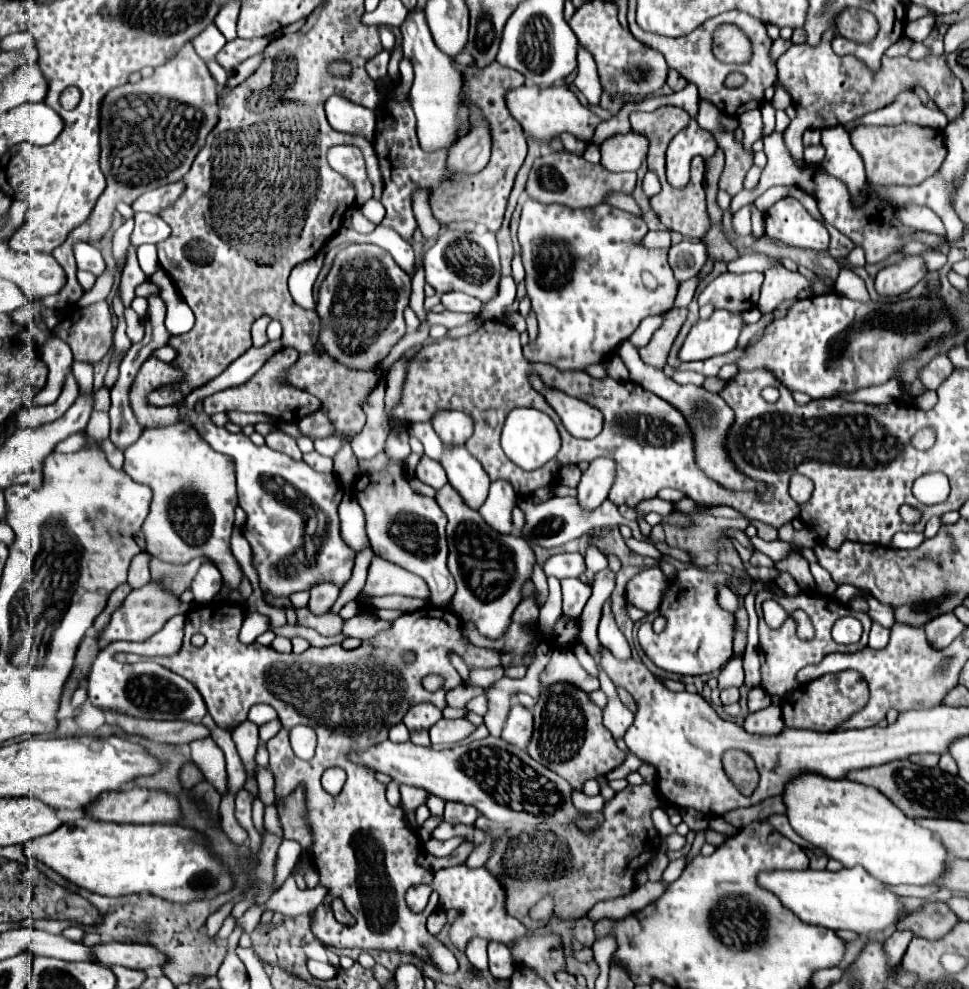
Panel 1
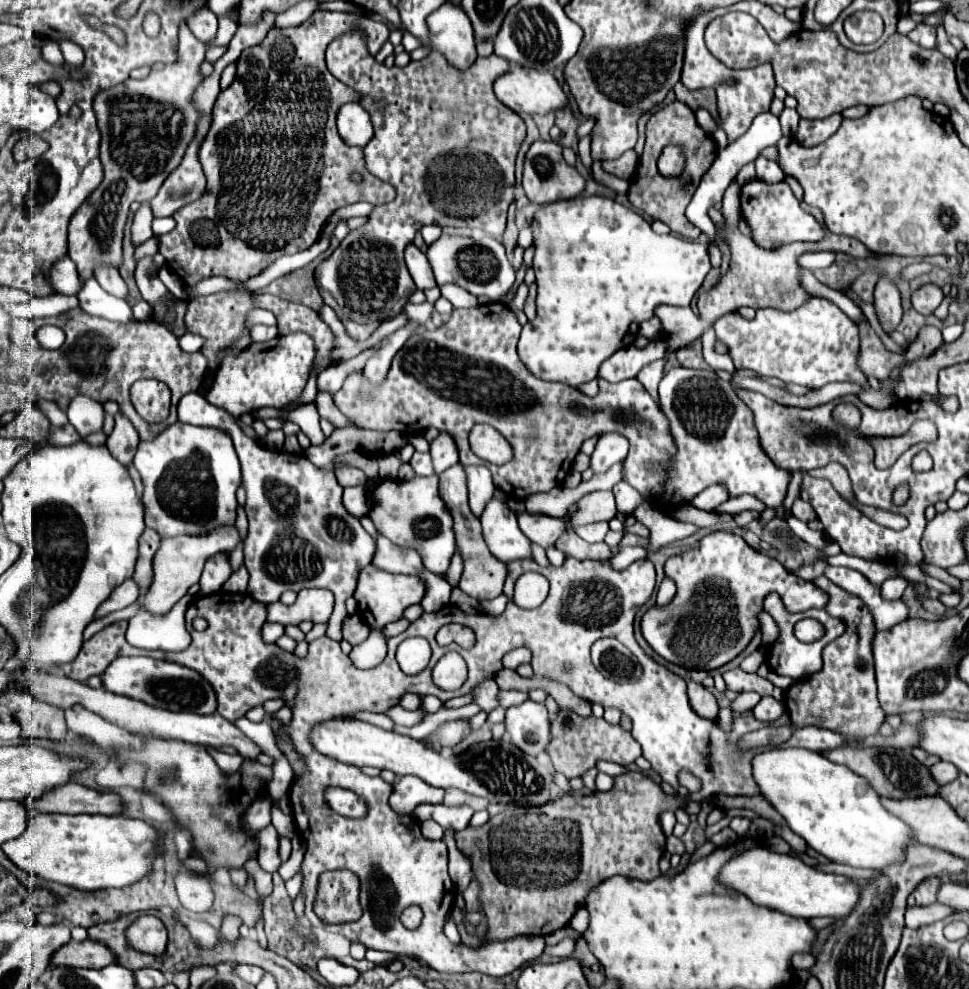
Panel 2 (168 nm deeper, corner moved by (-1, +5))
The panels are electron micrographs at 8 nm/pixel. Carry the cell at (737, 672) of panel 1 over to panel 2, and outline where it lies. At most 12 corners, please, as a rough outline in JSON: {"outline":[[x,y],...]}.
{"outline":[[760,651],[750,653],[740,669],[746,673],[756,673],[764,655]]}

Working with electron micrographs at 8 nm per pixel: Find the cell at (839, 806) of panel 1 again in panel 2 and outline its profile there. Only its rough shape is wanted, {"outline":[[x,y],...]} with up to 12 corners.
{"outline":[[808,749],[752,773],[788,827],[834,863],[906,861],[914,831],[872,785]]}

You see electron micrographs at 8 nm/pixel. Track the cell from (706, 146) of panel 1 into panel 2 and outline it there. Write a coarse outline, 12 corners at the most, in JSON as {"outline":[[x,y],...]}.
{"outline":[[668,145],[658,159],[664,177],[680,177],[684,151]]}

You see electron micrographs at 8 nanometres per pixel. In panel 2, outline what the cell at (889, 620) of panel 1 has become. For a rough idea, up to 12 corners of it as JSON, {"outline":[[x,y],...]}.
{"outline":[[886,579],[882,599],[896,601],[906,591],[904,579]]}

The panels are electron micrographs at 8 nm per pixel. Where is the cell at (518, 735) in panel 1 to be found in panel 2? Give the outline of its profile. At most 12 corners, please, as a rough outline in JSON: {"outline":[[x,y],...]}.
{"outline":[[526,699],[506,711],[510,741],[538,755],[548,745],[548,711]]}

